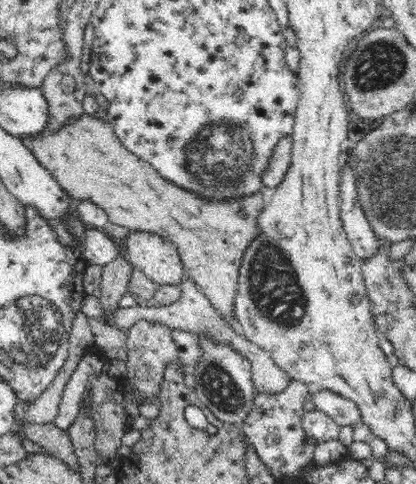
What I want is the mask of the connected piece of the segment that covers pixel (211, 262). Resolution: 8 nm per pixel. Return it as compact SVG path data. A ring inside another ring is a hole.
M91 114L75 116L57 130L48 130L47 127L35 136L21 136L19 139L37 157L43 168L53 175L74 203L93 201L93 204L105 210L108 220L113 224L125 226L130 231L155 233L171 241L177 247L180 259L186 268L187 278L197 284L197 288L208 299L214 310L224 318L224 322L229 327L238 329L235 298L239 269L249 242L259 234L257 216L268 199L267 191L259 191L233 202L205 202L197 198L193 192L187 192L165 180L151 163L147 163L146 160L127 150L109 121L97 119Z

